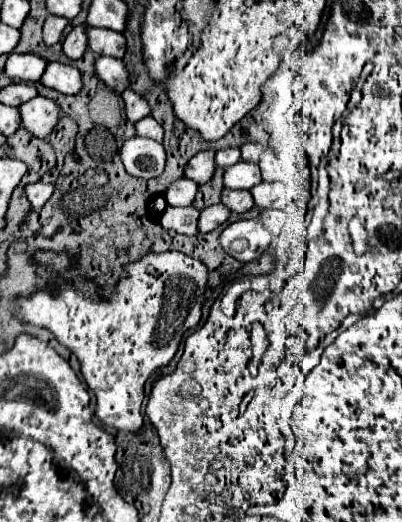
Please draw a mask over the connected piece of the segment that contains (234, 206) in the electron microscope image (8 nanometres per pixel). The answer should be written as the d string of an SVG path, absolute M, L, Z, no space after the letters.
M225 188L221 192L221 204L227 206L231 212L247 212L251 206L253 206L253 198L247 190L229 190Z

